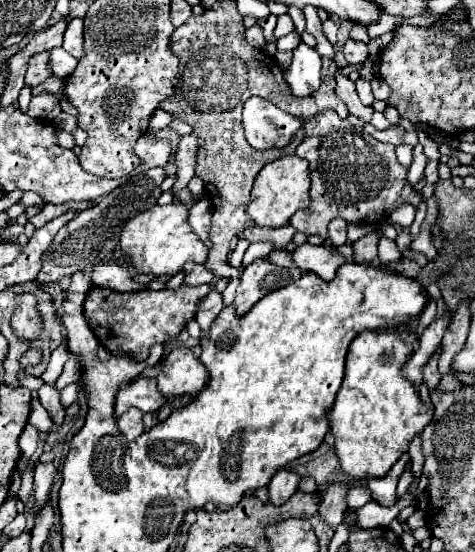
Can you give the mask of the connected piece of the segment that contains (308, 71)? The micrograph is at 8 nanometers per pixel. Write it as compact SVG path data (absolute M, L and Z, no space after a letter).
M304 41L294 49L292 65L286 69L284 79L290 85L292 95L306 97L320 87L320 67L322 59L314 47L308 47Z

